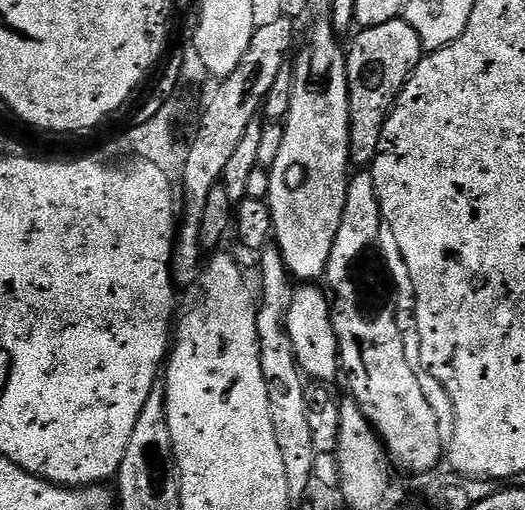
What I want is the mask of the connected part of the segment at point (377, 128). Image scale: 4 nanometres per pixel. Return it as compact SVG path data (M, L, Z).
M405 18L384 21L384 25L363 27L346 51L348 101L350 102L350 161L355 168L366 169L373 164L380 149L384 125L404 85L424 58L422 42Z

